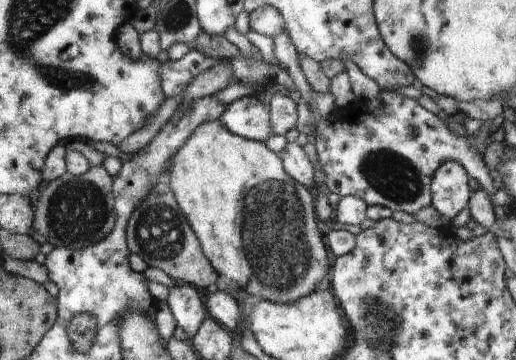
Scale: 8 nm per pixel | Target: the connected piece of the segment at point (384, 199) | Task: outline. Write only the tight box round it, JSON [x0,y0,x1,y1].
[311,89,498,215]

